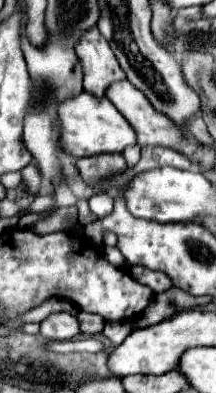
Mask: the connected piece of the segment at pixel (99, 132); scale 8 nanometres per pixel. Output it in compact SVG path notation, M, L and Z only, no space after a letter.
M84 91L58 107L58 121L62 131L62 145L74 157L122 153L126 147L136 145L136 131L132 125L128 125L128 121L124 121L124 115L108 99L96 99Z

